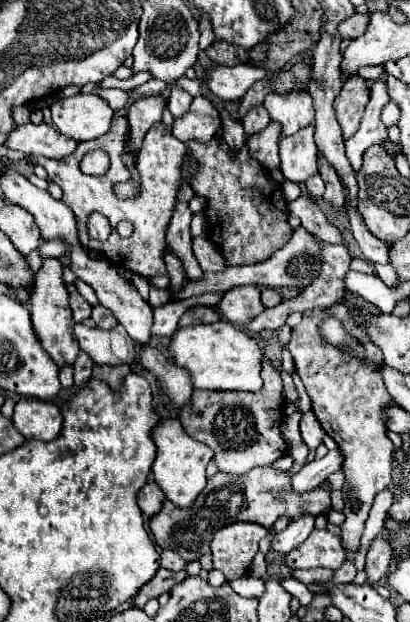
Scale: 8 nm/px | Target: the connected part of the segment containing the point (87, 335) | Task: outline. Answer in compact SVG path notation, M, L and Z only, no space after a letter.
M76 323L74 329L74 337L80 345L82 351L86 351L94 363L98 365L120 365L120 363L132 363L136 357L136 349L130 337L126 337L126 353L118 355L112 351L112 343L110 343L110 331L98 331L98 329L90 329L84 327L82 323Z

